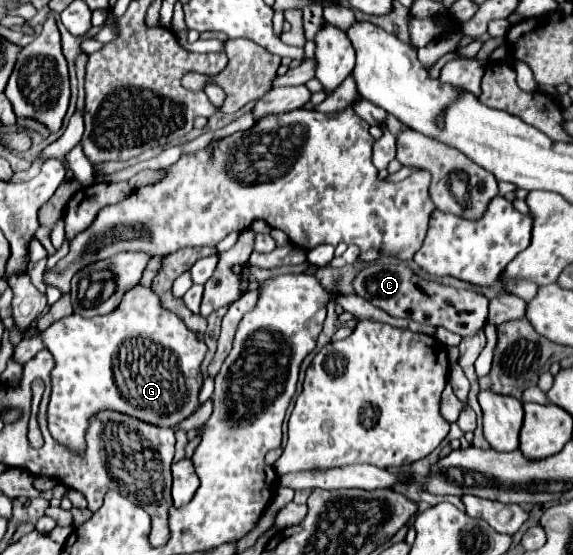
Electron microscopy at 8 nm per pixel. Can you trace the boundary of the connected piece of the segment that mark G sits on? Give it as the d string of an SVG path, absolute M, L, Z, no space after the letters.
M140 284L134 286L126 292L120 306L106 316L82 318L78 314L72 314L70 318L62 318L48 330L44 330L42 338L56 360L56 366L52 370L48 428L50 434L72 452L84 450L88 418L92 418L96 410L118 410L122 414L154 422L156 426L176 426L200 408L200 362L206 354L206 344L198 340L196 334L190 332L174 312L166 310L160 304L160 298L152 292L152 288Z

